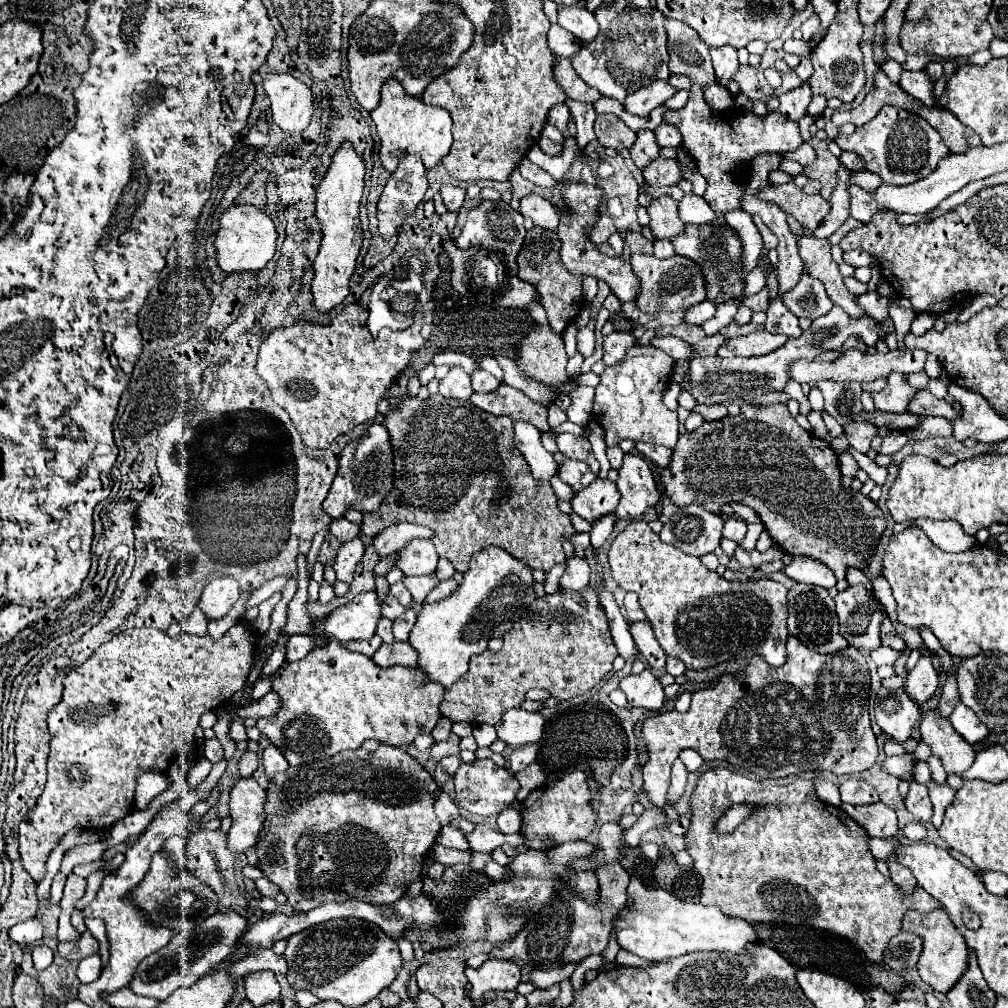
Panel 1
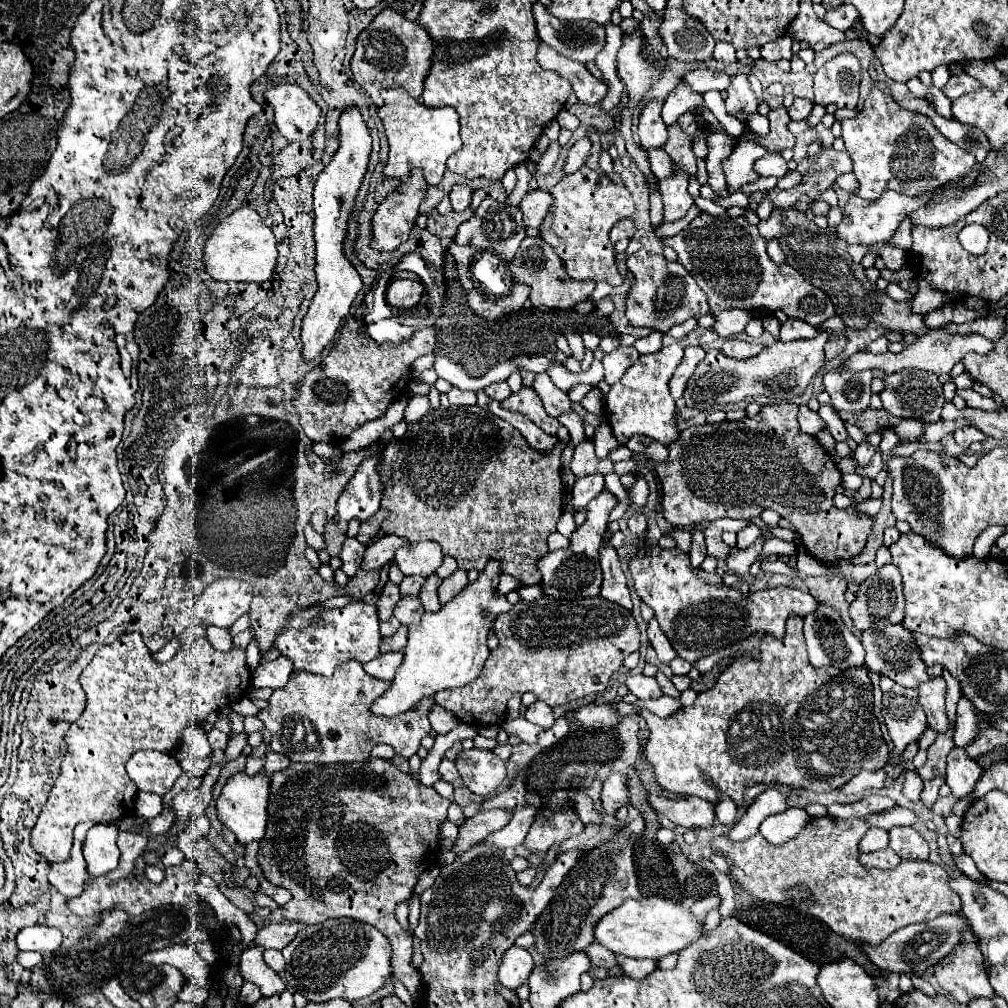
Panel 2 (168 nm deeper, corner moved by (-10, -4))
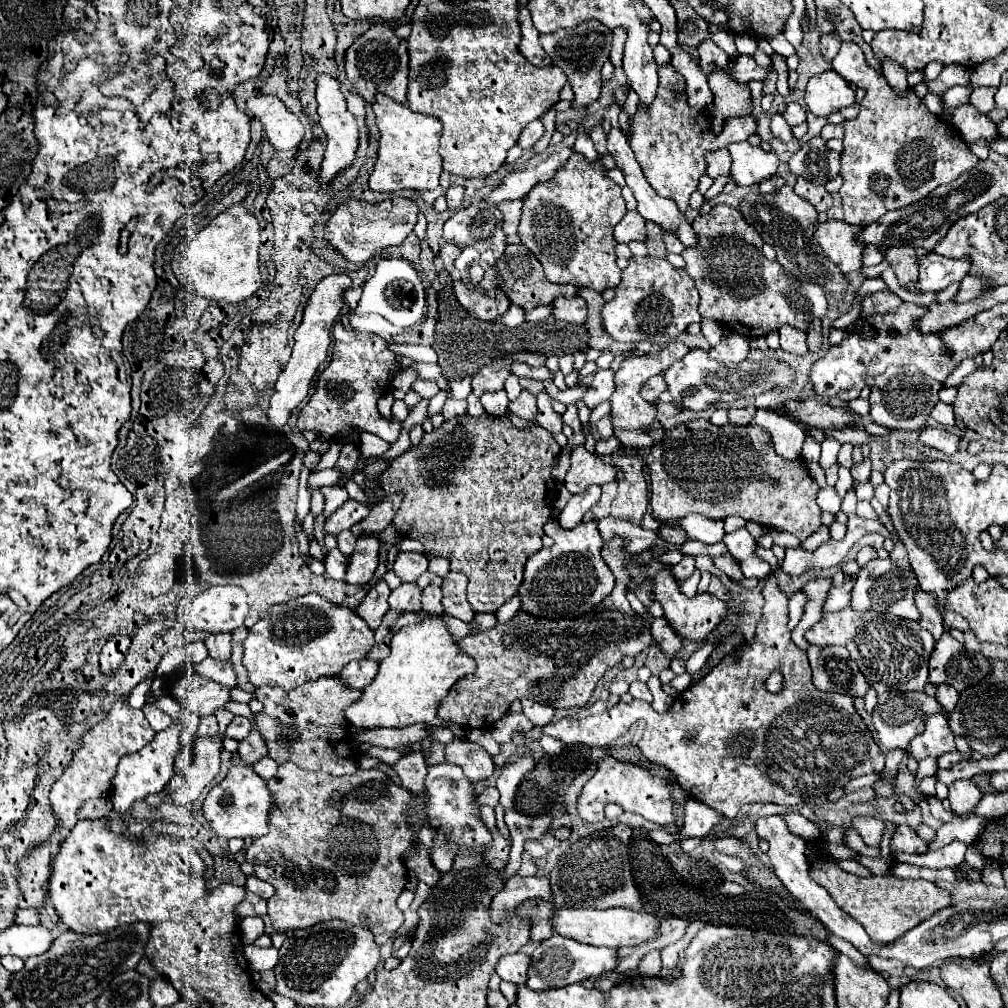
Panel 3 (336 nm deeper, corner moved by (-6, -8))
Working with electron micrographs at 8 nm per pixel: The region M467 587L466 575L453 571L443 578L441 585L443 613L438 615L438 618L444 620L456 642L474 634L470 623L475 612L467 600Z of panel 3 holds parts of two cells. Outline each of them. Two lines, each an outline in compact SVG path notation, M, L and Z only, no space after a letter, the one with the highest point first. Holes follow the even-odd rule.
M450 571L441 585L443 613L465 623L474 619L474 610L467 600L468 579L463 572Z
M445 613L438 615L438 618L444 620L448 631L452 634L452 637L456 642L459 642L466 637L473 636L474 634L470 623L465 623L462 620L448 616L448 614Z

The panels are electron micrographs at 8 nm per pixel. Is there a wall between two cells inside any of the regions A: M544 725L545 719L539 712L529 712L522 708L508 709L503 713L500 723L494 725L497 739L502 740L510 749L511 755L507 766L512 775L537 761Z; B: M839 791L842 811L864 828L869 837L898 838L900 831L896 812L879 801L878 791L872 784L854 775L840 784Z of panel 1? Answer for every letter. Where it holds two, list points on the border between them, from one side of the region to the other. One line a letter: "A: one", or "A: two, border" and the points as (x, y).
A: two, border (539, 743), (530, 742), (510, 750)
B: two, border (879, 801), (856, 805), (847, 802), (843, 803)

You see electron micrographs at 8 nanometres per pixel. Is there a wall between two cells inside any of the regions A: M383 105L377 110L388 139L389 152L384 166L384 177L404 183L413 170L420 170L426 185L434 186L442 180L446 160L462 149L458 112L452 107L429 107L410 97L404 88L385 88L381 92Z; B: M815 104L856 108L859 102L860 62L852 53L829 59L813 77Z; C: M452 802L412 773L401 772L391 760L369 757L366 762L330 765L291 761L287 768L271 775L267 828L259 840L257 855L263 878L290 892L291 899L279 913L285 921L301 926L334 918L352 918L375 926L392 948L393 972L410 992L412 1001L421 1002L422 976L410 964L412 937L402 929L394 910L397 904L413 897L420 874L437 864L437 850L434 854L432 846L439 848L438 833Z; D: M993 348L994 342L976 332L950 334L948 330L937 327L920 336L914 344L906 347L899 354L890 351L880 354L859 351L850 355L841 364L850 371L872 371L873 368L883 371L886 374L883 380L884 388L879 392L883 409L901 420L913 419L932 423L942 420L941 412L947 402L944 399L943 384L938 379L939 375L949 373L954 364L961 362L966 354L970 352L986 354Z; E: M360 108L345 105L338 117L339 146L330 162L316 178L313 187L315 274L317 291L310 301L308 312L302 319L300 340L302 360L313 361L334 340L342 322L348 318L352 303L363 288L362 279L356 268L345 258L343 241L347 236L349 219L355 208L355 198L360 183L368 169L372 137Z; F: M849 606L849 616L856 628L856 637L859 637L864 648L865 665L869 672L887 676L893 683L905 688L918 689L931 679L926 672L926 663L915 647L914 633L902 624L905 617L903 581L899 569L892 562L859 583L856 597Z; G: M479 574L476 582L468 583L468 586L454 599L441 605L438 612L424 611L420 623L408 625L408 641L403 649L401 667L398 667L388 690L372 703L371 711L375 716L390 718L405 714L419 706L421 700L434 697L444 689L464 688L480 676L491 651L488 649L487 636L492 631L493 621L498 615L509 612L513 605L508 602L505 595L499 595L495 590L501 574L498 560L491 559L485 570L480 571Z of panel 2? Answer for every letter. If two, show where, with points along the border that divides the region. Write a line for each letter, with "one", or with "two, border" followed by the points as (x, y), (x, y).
A: one
B: one
C: one
D: two, border (886, 375), (902, 368), (922, 368), (938, 375)
E: one
F: two, border (901, 624), (891, 624), (880, 630), (864, 630), (860, 637)
G: one

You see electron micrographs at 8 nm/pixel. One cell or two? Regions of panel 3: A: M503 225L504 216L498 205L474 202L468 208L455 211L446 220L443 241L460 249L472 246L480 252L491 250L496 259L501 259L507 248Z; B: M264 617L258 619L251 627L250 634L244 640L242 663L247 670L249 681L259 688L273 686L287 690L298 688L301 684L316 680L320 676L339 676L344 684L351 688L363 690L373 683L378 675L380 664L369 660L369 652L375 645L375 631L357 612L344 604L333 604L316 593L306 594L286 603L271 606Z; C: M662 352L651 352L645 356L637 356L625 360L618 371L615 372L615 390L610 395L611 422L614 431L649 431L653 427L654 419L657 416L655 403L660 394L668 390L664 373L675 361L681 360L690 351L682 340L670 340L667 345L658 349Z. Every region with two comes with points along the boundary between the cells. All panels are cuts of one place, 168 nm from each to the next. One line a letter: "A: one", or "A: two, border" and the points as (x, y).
A: one
B: two, border (367, 658), (348, 662), (336, 674)
C: two, border (663, 373), (652, 375), (640, 389), (640, 395), (654, 403)

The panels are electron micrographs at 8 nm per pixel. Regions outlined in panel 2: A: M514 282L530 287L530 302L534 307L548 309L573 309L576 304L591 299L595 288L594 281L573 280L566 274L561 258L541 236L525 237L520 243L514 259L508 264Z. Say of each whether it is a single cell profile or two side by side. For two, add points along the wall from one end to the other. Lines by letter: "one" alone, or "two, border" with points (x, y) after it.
A: one

